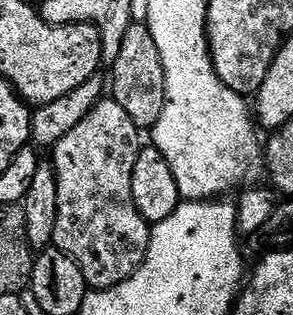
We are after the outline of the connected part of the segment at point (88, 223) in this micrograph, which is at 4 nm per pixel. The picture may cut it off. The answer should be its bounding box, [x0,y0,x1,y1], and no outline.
[50,98,152,290]

